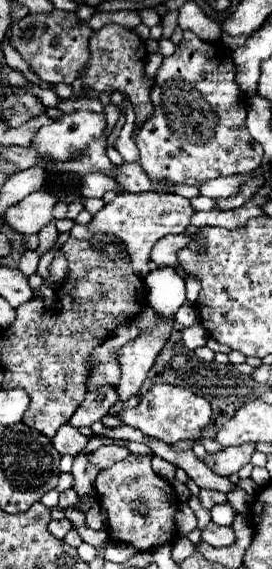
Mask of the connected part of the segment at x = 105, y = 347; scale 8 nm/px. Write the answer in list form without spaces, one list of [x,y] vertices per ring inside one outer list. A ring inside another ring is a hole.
[[[128,323],[128,325],[122,325],[118,327],[100,347],[94,349],[92,353],[92,359],[94,359],[94,369],[90,373],[90,379],[88,379],[88,391],[90,389],[98,389],[98,387],[116,387],[118,385],[118,379],[120,379],[120,365],[118,365],[118,355],[116,351],[134,341],[134,337],[138,335],[140,331]]]

